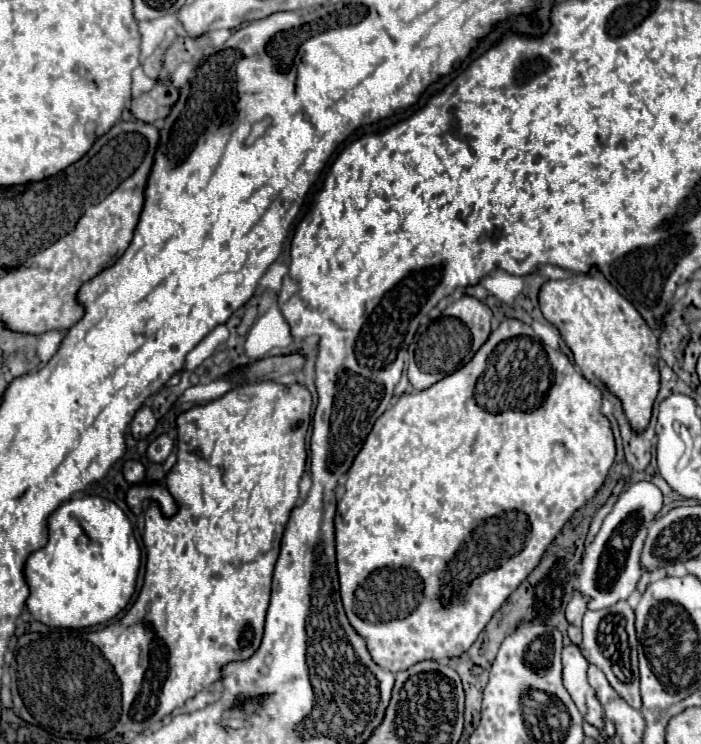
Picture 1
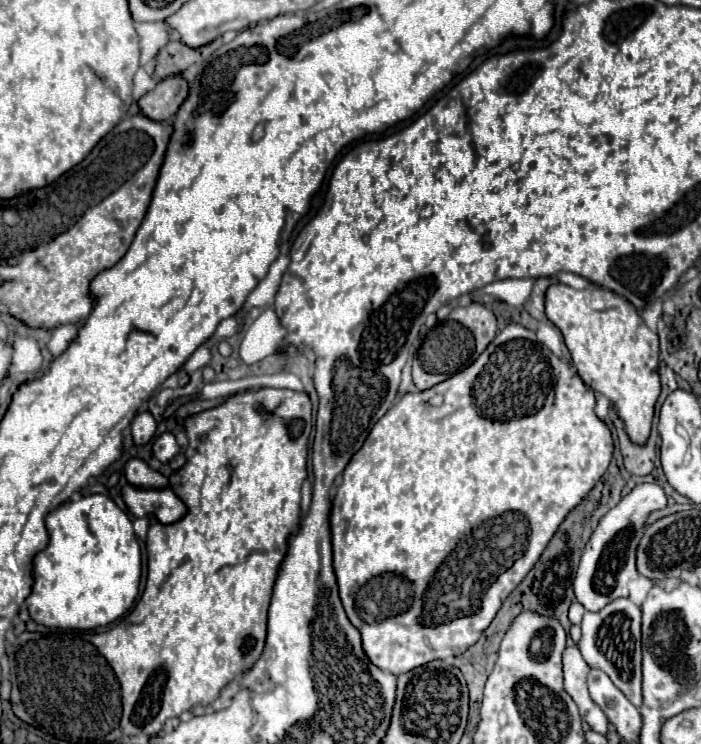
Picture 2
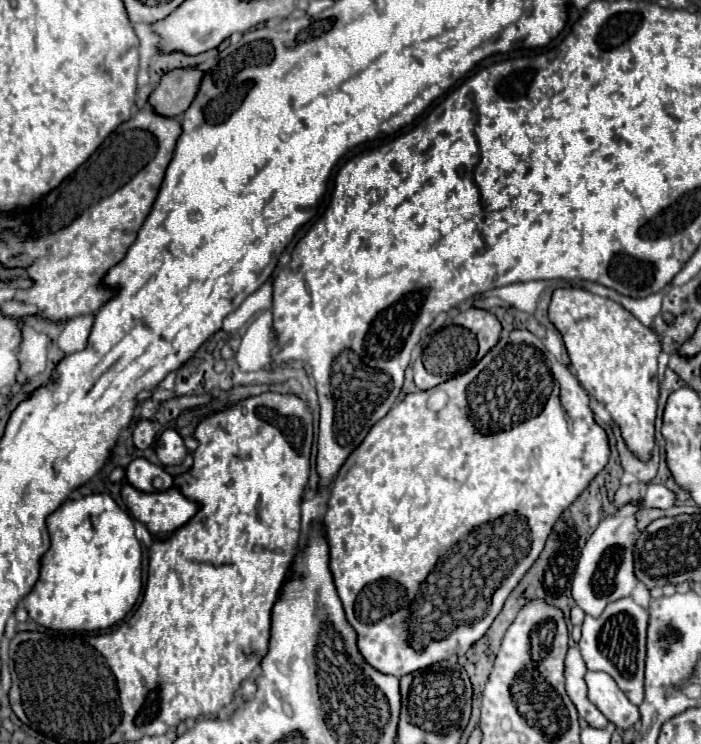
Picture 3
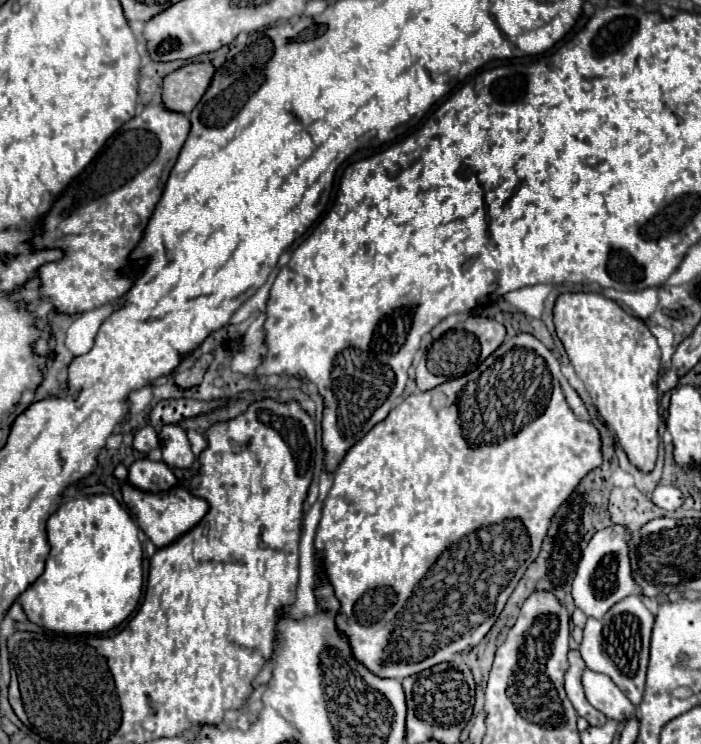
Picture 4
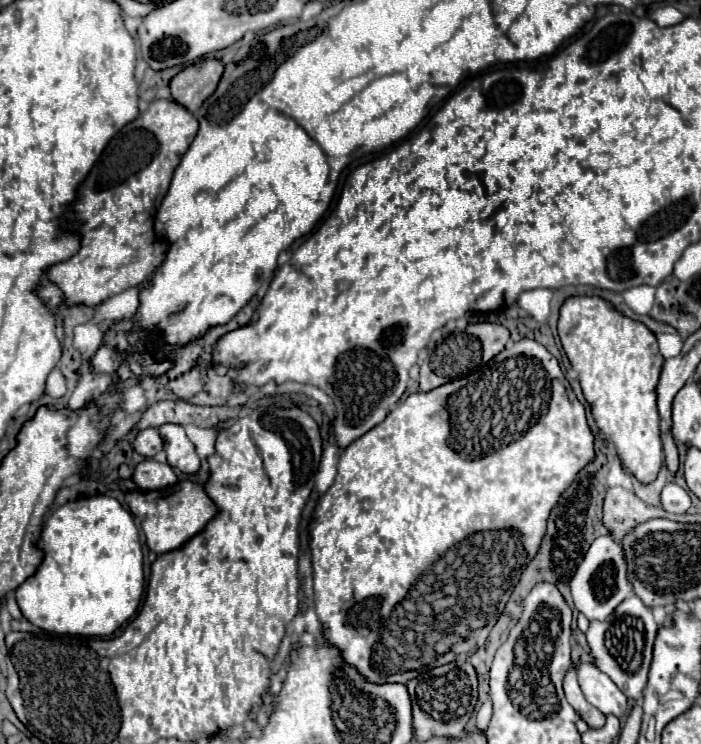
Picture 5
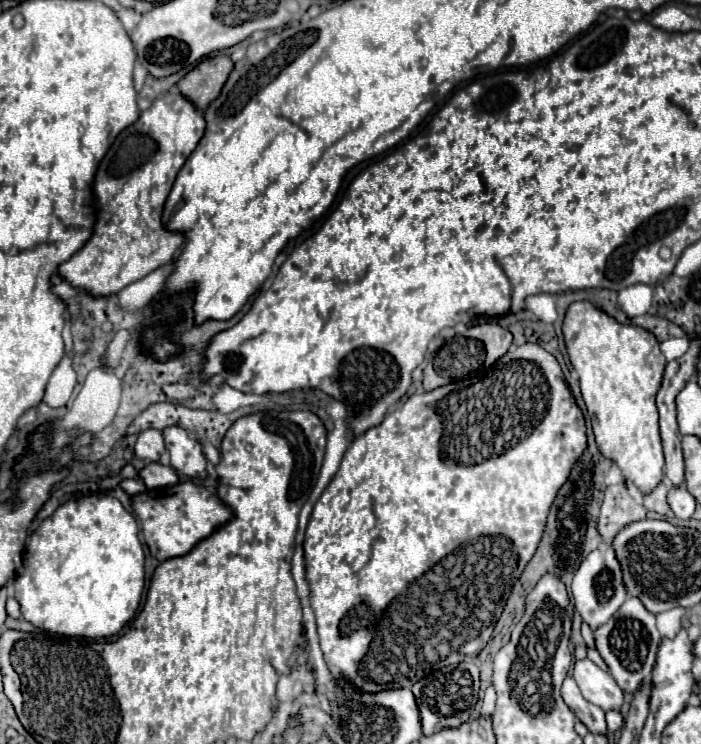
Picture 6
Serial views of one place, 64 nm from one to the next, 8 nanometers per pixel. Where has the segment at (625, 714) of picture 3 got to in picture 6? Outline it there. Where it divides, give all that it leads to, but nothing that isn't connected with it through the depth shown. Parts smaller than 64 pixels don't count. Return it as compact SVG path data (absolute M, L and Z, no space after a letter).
M588 658L576 660L572 676L578 682L578 688L588 702L600 706L604 712L622 708L624 704L622 690L612 680L612 676L602 668L598 668L592 660Z

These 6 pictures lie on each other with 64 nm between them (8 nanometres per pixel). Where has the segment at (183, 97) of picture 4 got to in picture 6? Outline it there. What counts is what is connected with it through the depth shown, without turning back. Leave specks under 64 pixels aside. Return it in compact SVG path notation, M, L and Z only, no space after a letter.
M228 56L204 58L194 70L182 76L182 80L178 82L178 90L198 110L204 110L220 94L230 70L232 60Z

